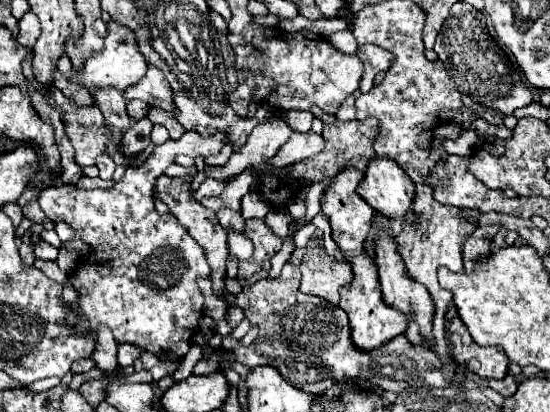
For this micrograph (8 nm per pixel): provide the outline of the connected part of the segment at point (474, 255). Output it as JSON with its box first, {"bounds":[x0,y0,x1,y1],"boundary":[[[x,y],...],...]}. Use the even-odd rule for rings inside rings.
{"bounds":[463,237,493,273],"boundary":[[[469,237],[465,241],[465,245],[463,245],[463,257],[465,257],[467,273],[473,273],[475,261],[479,261],[487,253],[491,253],[491,245],[493,245],[493,237]]]}

